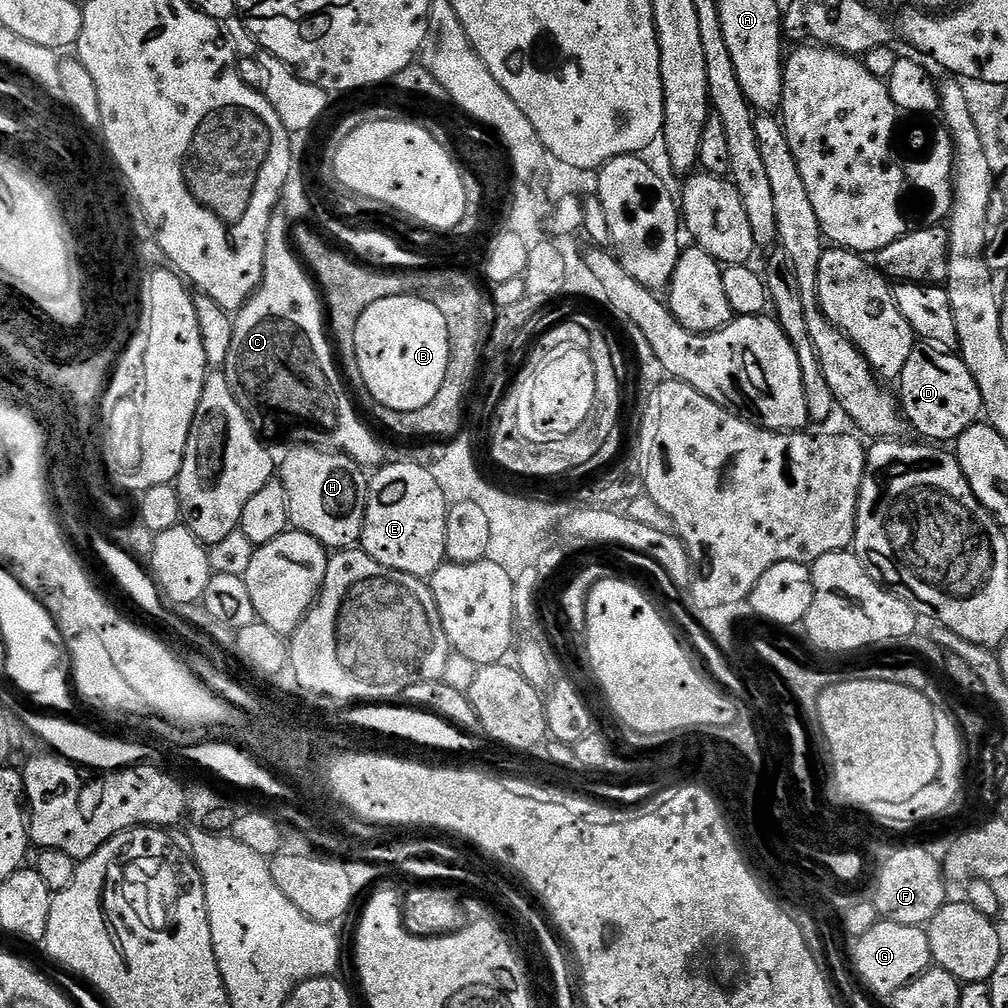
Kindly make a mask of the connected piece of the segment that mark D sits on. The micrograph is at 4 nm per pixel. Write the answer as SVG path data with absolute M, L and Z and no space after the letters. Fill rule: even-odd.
M920 342L913 347L906 366L898 377L898 403L905 421L928 442L955 442L967 428L981 419L984 411L978 382L966 370L964 361L955 351Z

